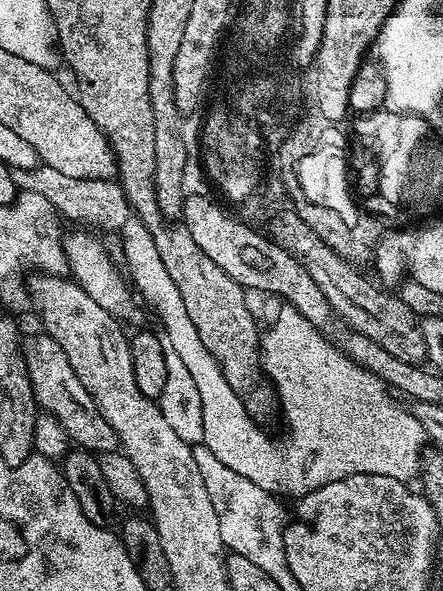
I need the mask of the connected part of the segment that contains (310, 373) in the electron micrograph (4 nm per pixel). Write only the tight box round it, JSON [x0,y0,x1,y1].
[132,245,426,499]

